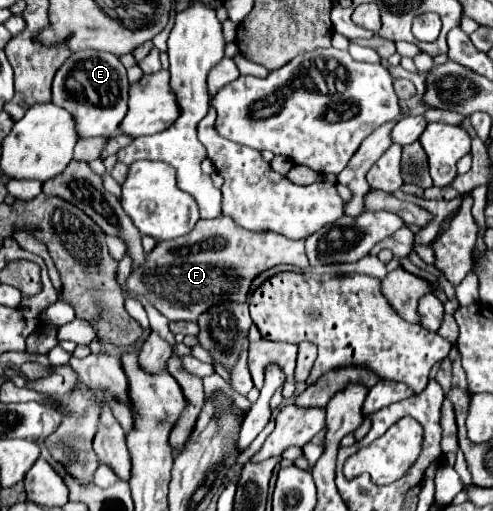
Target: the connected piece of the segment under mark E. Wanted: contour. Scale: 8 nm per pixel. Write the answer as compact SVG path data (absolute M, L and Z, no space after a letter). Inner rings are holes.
M74 52L56 72L52 82L52 102L74 116L78 138L114 136L122 116L126 116L128 78L118 56L110 52Z

